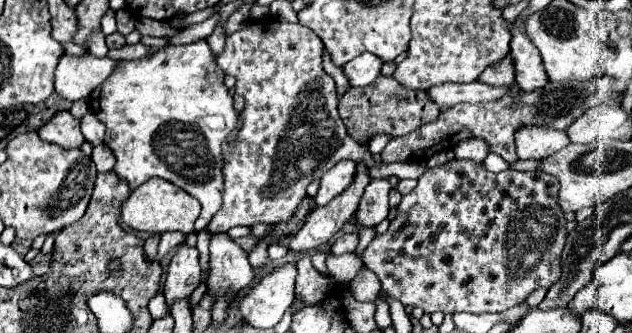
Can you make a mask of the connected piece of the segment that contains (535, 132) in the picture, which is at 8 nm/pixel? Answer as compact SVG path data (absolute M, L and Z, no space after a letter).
M526 126L526 130L518 130L516 154L520 160L544 160L568 144L568 134L562 130L550 130L550 126Z

